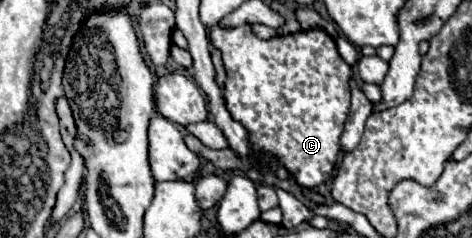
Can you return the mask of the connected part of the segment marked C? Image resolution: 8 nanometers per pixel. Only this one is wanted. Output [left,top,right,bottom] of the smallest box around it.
[211,26,353,188]

